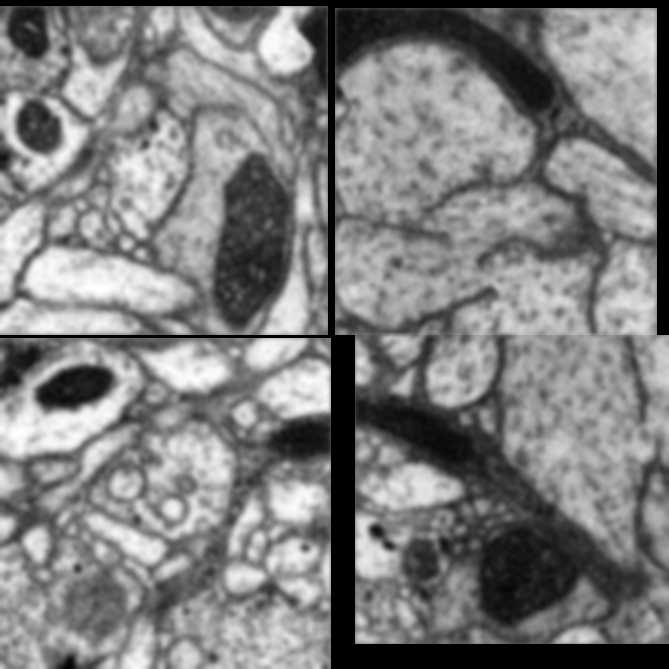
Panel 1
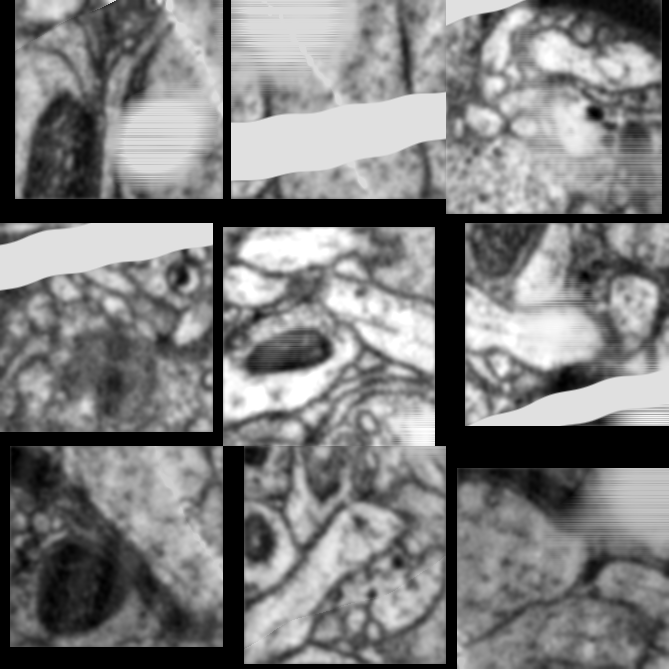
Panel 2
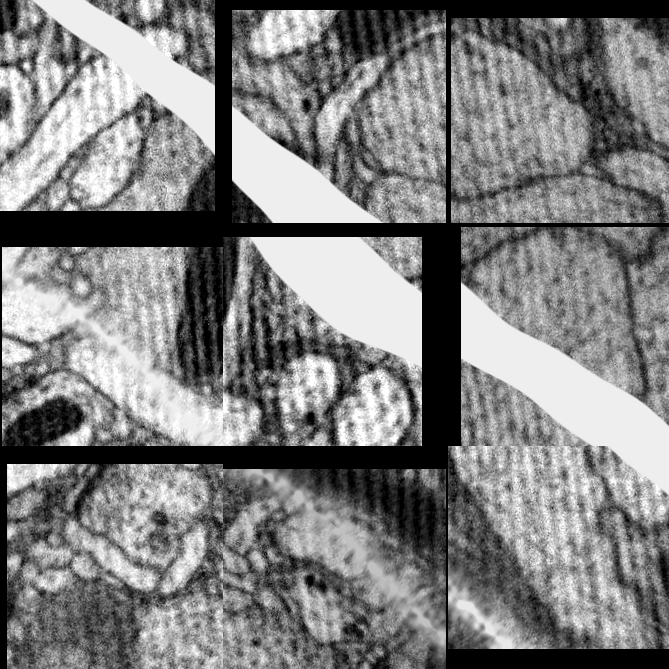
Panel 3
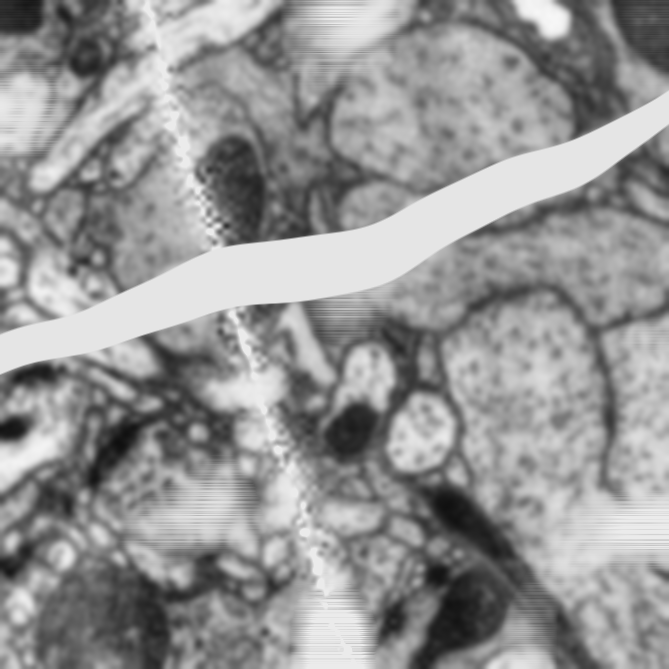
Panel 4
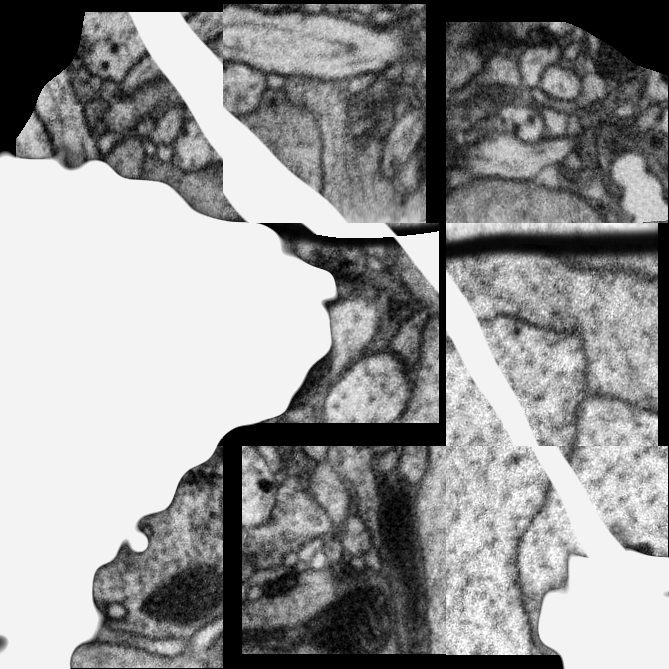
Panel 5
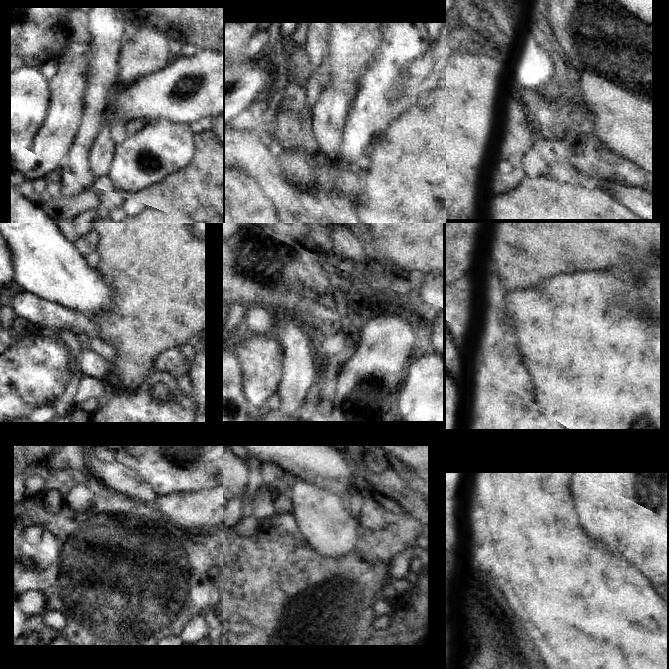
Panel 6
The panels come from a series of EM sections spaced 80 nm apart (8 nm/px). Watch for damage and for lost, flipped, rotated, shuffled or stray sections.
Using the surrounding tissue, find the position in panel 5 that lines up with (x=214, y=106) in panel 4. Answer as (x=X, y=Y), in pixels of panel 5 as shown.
(x=302, y=126)

